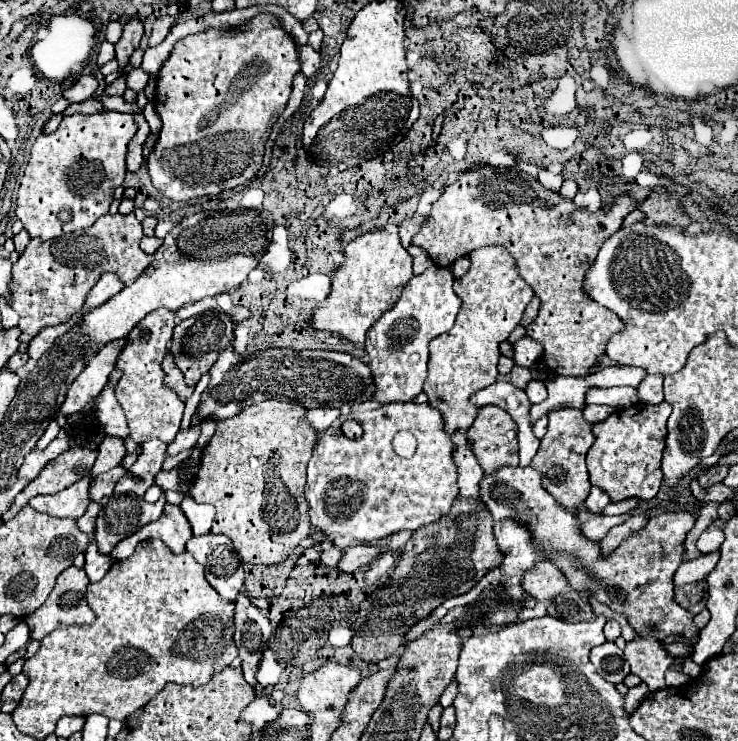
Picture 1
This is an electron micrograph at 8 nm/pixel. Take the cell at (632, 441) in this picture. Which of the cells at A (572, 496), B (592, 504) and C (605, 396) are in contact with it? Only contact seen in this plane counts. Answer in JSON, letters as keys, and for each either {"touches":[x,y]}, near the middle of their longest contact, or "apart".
{"A":{"touches":[586,455]},"B":{"touches":[603,490]},"C":{"touches":[628,407]}}

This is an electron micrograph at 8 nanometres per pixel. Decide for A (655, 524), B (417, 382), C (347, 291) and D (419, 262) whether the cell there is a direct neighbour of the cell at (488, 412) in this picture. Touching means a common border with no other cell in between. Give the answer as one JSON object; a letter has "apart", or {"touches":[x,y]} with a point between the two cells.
{"A":{"touches":[500,468]},"B":"apart","C":"apart","D":"apart"}

